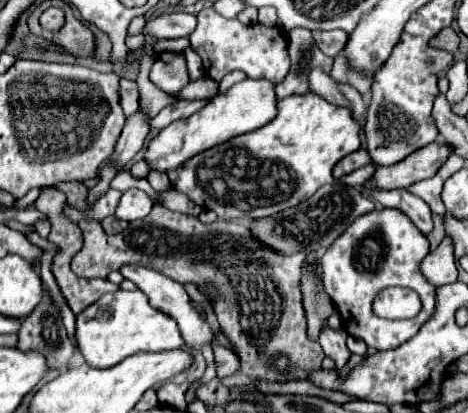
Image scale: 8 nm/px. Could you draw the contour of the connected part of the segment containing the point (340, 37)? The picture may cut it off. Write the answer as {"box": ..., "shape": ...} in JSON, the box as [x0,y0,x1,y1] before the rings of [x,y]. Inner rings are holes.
{"box":[312,31,348,57],"shape":[[[314,31],[312,35],[314,35],[320,51],[328,57],[336,57],[348,41],[348,33],[344,33],[344,31]]]}

